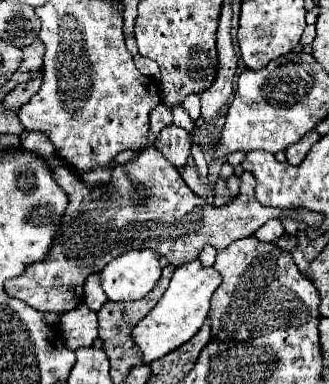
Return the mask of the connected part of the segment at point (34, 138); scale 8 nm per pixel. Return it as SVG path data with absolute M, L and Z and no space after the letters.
M23 132L21 134L21 146L31 150L31 152L37 152L37 154L45 154L45 156L53 156L55 154L55 148L53 148L53 142L41 134L41 132Z

